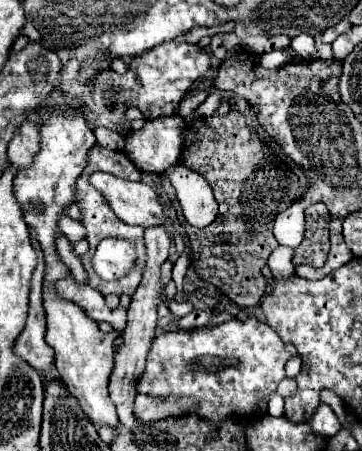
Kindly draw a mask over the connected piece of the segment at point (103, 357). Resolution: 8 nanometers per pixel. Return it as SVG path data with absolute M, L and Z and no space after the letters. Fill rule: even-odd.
M44 295L46 309L46 341L56 353L56 371L70 391L72 397L78 399L78 405L90 419L90 423L100 427L118 427L120 419L116 415L114 403L108 395L108 379L112 373L112 357L114 357L114 339L121 333L113 330L102 333L98 323L90 317L84 317L76 305L68 305L68 301L56 301L56 297Z

